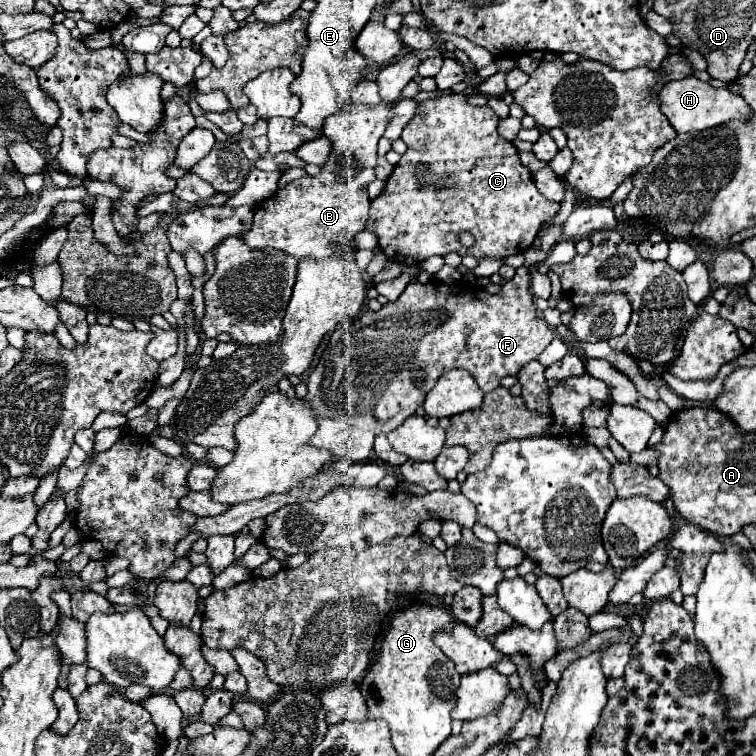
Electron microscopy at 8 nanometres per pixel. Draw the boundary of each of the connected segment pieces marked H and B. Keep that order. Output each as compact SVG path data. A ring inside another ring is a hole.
M694 76L668 82L660 90L658 100L660 100L662 114L668 118L668 122L672 124L672 128L676 132L700 132L704 128L718 126L732 118L750 118L752 116L750 106L744 102L744 98L740 94L734 94L728 88L714 88L708 82L702 82Z
M390 102L376 106L350 104L350 112L334 114L324 122L324 136L334 144L332 152L316 176L302 176L288 182L274 196L264 200L254 214L254 226L244 242L250 248L282 250L298 260L322 260L334 254L352 258L356 254L354 236L368 220L368 184L376 180L376 144L392 118ZM338 244L342 248L338 248Z

